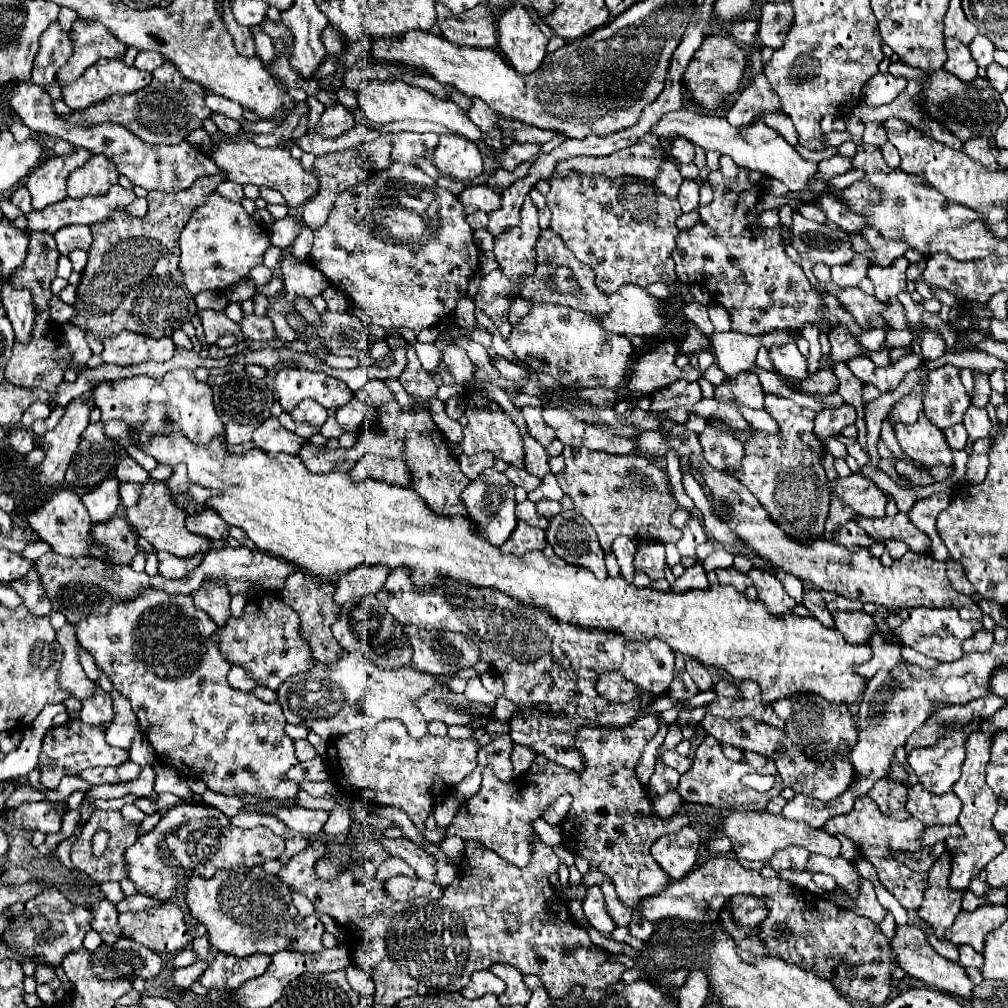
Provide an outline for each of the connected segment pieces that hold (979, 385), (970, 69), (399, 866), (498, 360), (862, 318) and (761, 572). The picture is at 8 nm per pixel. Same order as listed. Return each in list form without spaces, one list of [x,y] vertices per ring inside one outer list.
[[[973,372],[975,378],[975,390],[973,390],[973,404],[979,406],[987,406],[989,404],[989,396],[991,396],[991,386],[989,386],[989,378],[985,374]]]
[[[945,38],[945,50],[949,54],[945,62],[945,70],[953,72],[959,80],[975,80],[977,78],[977,64],[973,62],[969,48],[961,44],[959,38]]]
[[[387,858],[379,868],[377,868],[377,880],[385,882],[393,876],[407,876],[407,878],[415,878],[415,872],[409,864],[405,864],[399,858]]]
[[[493,356],[491,362],[493,362],[493,366],[495,366],[505,378],[509,378],[509,380],[515,380],[515,382],[517,382],[517,380],[523,380],[523,378],[527,376],[527,370],[525,370],[525,368],[517,366],[517,364],[501,358],[501,356]]]
[[[831,280],[817,282],[817,290],[823,294],[833,294],[841,302],[841,308],[853,314],[861,328],[869,328],[869,318],[879,316],[883,308],[875,296],[867,296],[859,288],[837,288],[837,284],[831,284]]]
[[[753,568],[747,572],[747,576],[753,580],[753,586],[757,588],[757,600],[763,602],[773,616],[795,608],[793,598],[785,592],[783,584],[777,580],[777,576],[771,570]]]

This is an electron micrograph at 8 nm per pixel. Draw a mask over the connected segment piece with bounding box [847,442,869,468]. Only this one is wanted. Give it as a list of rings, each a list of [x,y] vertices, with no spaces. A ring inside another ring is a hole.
[[[855,442],[855,444],[851,444],[851,446],[847,446],[847,452],[859,462],[859,466],[863,468],[863,466],[867,466],[867,462],[869,462],[869,454],[867,454],[867,450],[859,444],[859,442]]]

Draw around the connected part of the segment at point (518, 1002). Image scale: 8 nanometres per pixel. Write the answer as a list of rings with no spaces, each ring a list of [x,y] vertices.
[[[493,964],[489,970],[507,984],[507,990],[499,996],[501,1006],[527,1006],[531,1000],[531,990],[525,986],[523,974],[517,972],[517,968],[509,964]]]

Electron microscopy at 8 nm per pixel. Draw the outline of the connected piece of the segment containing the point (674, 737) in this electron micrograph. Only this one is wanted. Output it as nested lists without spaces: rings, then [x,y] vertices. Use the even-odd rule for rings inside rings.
[[[674,721],[669,725],[663,746],[666,750],[674,750],[675,747],[681,742],[681,740],[681,729],[676,723],[676,721]]]

